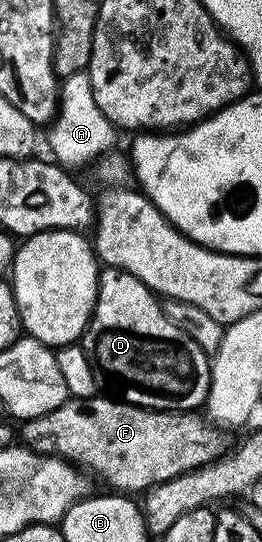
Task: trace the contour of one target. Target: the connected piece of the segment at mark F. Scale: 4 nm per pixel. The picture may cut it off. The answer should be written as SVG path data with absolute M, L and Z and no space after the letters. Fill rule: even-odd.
M102 393L93 394L88 399L69 397L57 409L36 419L26 420L22 424L22 442L39 455L53 455L57 459L66 459L68 463L92 476L100 475L111 486L108 488L119 493L146 492L158 483L175 479L184 475L186 471L195 471L217 461L229 450L228 432L208 421L202 414L154 411L152 407L138 407L118 397L110 398L106 399Z

